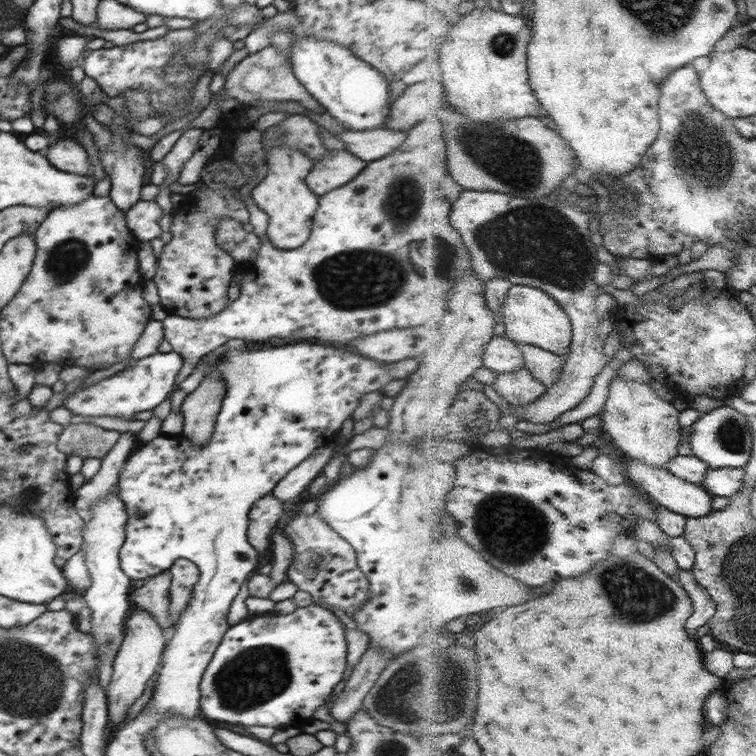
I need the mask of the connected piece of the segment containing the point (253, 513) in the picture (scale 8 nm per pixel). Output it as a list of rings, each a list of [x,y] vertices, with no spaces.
[[[270,493],[250,508],[247,538],[259,554],[267,553],[270,548],[273,531],[283,514],[282,508],[283,504]]]

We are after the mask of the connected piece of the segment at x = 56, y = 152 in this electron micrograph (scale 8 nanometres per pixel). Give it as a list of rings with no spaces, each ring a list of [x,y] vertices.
[[[61,138],[56,144],[48,146],[43,154],[58,170],[94,179],[93,166],[88,161],[86,150],[73,138]]]

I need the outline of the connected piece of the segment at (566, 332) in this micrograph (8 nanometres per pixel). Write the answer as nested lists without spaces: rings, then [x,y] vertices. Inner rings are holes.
[[[516,284],[503,306],[507,336],[519,344],[536,344],[565,358],[573,346],[575,326],[564,306],[546,290]]]

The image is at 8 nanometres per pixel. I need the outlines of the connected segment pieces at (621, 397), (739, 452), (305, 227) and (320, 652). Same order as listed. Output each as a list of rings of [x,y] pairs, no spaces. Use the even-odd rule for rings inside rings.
[[[617,377],[612,381],[610,398],[600,415],[602,427],[625,454],[667,471],[668,464],[679,455],[682,440],[682,426],[678,420],[680,412],[673,401],[664,400],[654,386]]]
[[[725,404],[703,414],[692,426],[691,446],[711,468],[746,468],[753,458],[755,438],[748,415]]]
[[[271,126],[262,132],[262,139],[266,139],[272,150],[266,150],[267,174],[262,182],[259,182],[251,191],[254,204],[266,212],[268,216],[268,229],[266,229],[269,241],[279,250],[295,250],[300,248],[308,240],[312,230],[312,218],[318,208],[317,194],[314,194],[306,182],[306,176],[310,174],[314,162],[302,154],[300,150],[280,146],[282,134],[278,126]]]
[[[319,605],[298,607],[286,615],[251,616],[228,627],[208,663],[200,683],[200,708],[205,720],[246,726],[302,726],[314,719],[313,713],[329,700],[346,670],[346,627],[329,609]]]

